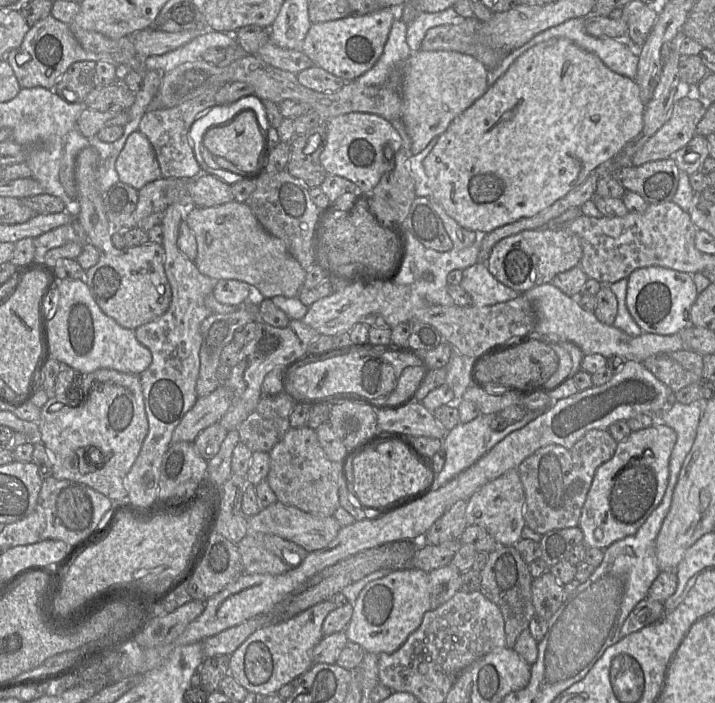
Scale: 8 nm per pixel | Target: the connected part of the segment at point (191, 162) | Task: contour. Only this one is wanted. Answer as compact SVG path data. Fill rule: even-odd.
M207 91L173 108L149 111L142 116L138 131L144 134L151 143L162 178L197 178L200 174L201 168L191 148L189 130L198 117L205 114L210 107L216 105L216 92Z

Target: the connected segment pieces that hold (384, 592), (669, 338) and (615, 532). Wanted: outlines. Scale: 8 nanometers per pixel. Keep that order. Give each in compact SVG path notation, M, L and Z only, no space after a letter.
M413 567L392 571L361 590L345 629L347 639L361 645L366 652L393 653L419 628L424 614L430 609L428 573Z
M550 282L535 286L522 294L534 308L536 315L535 333L554 340L572 342L582 350L584 355L601 354L606 358L620 356L625 360L642 363L655 355L684 350L684 344L679 334L642 333L640 336L632 337L613 325L601 323L593 312L583 310L574 297L564 294Z
M655 422L648 428L632 431L626 439L617 443L613 457L596 470L581 510L578 527L583 532L583 543L587 547L604 550L612 543L637 532L663 498L669 480L670 457L676 440L677 434L671 427Z

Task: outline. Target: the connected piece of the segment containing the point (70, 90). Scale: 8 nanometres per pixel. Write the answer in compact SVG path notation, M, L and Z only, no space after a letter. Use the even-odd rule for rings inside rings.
M78 61L58 78L54 92L69 103L82 103L97 85L96 62Z

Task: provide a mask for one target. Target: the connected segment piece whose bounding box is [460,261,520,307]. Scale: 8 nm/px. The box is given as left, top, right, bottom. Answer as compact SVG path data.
M485 262L475 264L462 270L461 287L472 297L476 307L493 305L516 298L520 292L499 282L488 270Z

